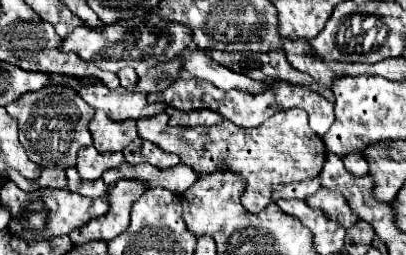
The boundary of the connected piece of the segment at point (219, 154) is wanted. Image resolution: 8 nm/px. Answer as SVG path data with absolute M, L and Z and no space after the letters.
M287 109L287 111L277 111L275 113L275 123L263 123L251 131L245 131L241 127L235 127L231 123L217 123L217 125L197 125L197 127L169 127L167 125L167 113L159 113L159 115L151 115L151 117L143 117L137 119L137 131L141 139L147 139L155 145L159 145L163 151L169 153L177 153L181 157L181 161L189 167L193 167L197 173L207 175L213 173L215 165L219 161L229 163L229 169L235 173L241 173L247 179L247 191L243 195L243 205L247 211L251 213L261 213L269 203L271 203L271 195L273 195L273 187L279 183L299 183L303 179L311 179L317 177L323 163L325 163L325 143L319 135L315 135L309 127L307 121L307 113L303 109Z

